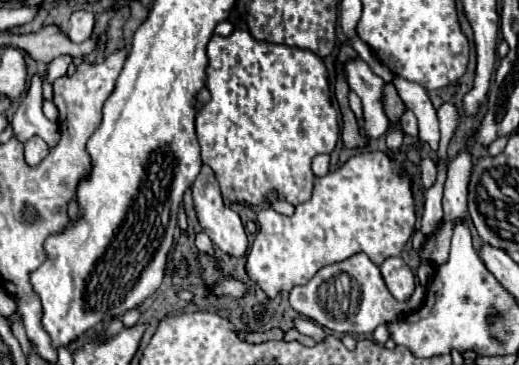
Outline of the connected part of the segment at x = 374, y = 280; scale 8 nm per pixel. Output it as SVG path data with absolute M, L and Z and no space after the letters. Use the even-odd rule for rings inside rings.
M359 252L343 262L329 264L321 268L311 282L305 286L295 286L291 290L289 302L291 306L321 324L323 328L329 328L339 334L373 334L373 330L379 324L387 324L393 320L401 320L418 310L426 298L426 288L418 284L408 301L399 302L391 296L387 290L379 268L369 260L367 254Z

